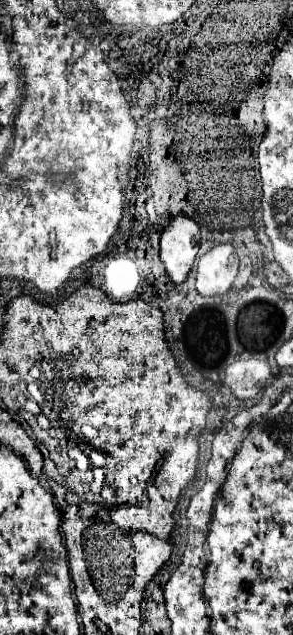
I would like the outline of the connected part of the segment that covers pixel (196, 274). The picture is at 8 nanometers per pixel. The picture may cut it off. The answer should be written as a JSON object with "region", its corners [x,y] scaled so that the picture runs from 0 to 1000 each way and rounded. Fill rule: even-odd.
{"region":[[[696,378],[638,441],[666,441],[672,463],[720,469],[768,466],[802,447],[809,431],[816,431],[816,406],[795,387]]]}

